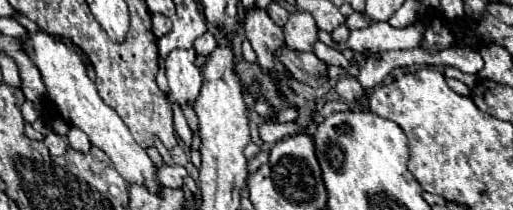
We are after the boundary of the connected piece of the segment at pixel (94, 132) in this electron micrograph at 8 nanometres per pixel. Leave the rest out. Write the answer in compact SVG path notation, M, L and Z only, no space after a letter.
M31 33L31 37L27 37L25 41L31 45L31 51L33 51L31 61L37 65L37 69L43 77L43 83L47 87L47 95L57 105L61 117L69 125L85 131L89 135L89 141L109 155L115 169L129 185L143 185L151 193L159 193L161 185L157 181L157 169L155 169L153 161L149 159L147 151L131 137L131 133L129 133L127 125L121 121L121 117L109 105L103 103L103 99L97 93L95 83L87 77L81 55L75 49L67 47L65 43L53 39L47 33Z

